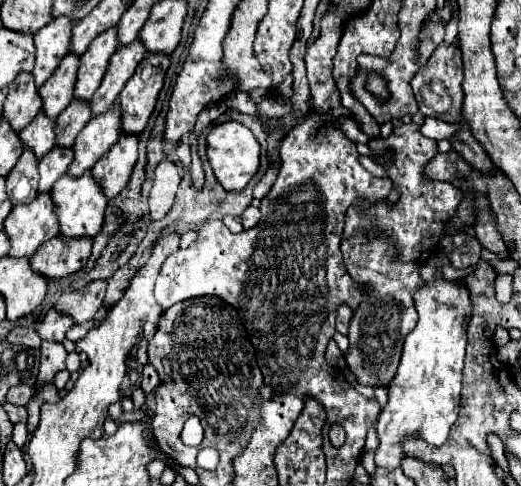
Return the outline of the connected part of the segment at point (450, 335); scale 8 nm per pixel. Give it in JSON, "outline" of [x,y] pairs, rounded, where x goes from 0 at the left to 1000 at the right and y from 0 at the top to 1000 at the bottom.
{"outline":[[[839,568],[831,580],[816,580],[816,588],[793,605],[793,617],[804,642],[804,663],[777,691],[774,733],[762,770],[747,790],[747,823],[724,864],[727,918],[720,926],[720,955],[727,963],[747,963],[747,967],[762,963],[777,942],[774,930],[777,901],[804,901],[816,905],[823,918],[846,918],[858,905],[869,868],[877,864],[881,823],[885,823],[885,774],[889,774],[889,741],[893,741],[893,708],[896,708],[893,675],[904,650],[900,601],[893,597],[889,584],[881,584],[881,576],[858,580],[846,576],[846,568]]]}

